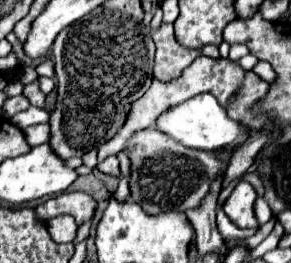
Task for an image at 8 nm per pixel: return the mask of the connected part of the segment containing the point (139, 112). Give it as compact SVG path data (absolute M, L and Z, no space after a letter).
M197 56L183 72L179 78L173 78L169 82L161 82L157 78L153 78L149 90L131 104L131 110L129 110L129 116L127 116L127 122L123 124L123 128L119 130L119 134L105 143L103 143L97 149L98 163L102 162L105 158L111 155L117 154L119 151L125 149L129 136L135 132L135 130L141 130L141 128L147 128L147 126L154 125L157 118L163 113L163 110L167 106L174 106L201 94L201 92L211 92L219 102L221 106L227 110L227 106L231 104L233 98L239 96L239 88L243 86L243 78L245 78L245 70L229 60L229 58L209 58L209 56Z

